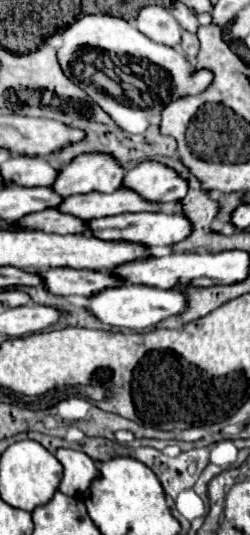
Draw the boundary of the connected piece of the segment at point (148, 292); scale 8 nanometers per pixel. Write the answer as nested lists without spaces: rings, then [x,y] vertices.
[[[124,284],[122,288],[106,288],[106,292],[98,292],[98,296],[90,298],[90,310],[98,320],[118,328],[144,330],[156,326],[168,316],[178,316],[186,312],[188,298],[180,290],[160,290],[144,284]]]

